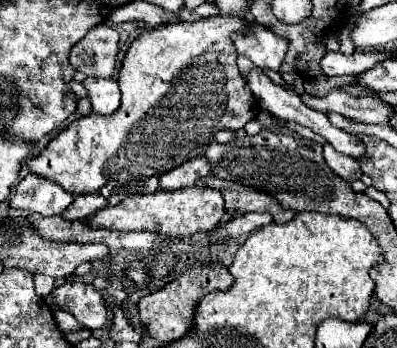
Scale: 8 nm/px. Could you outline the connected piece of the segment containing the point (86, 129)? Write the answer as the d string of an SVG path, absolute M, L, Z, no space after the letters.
M210 16L142 32L132 42L120 68L120 108L110 116L92 112L72 122L54 140L50 140L36 158L28 160L30 172L64 186L70 194L94 194L110 180L128 184L132 178L150 178L174 170L176 166L202 156L218 130L244 128L246 122L260 114L260 106L256 106L256 100L248 86L244 86L236 66L232 32L240 30L246 30L246 26L238 16Z

